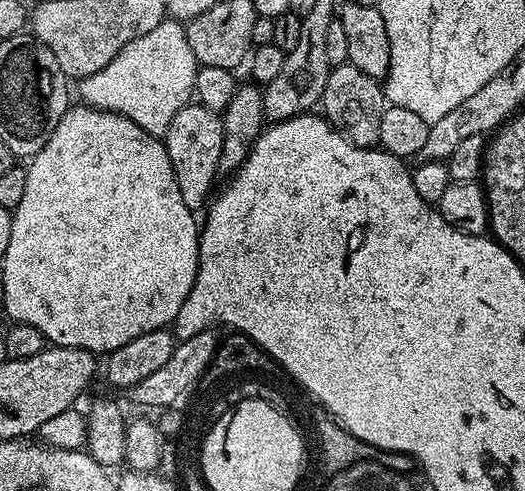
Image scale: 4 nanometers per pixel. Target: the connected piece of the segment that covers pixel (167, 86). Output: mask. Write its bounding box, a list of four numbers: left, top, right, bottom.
[76,19,199,136]

